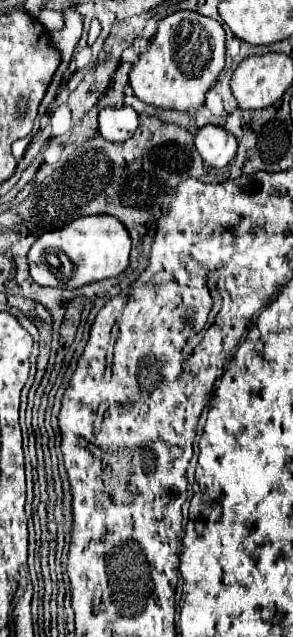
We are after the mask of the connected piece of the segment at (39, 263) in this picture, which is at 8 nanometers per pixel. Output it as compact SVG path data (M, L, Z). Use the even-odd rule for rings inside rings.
M88 215L74 219L62 229L42 235L28 255L30 275L42 287L78 289L96 281L118 277L128 269L130 235L112 215Z

